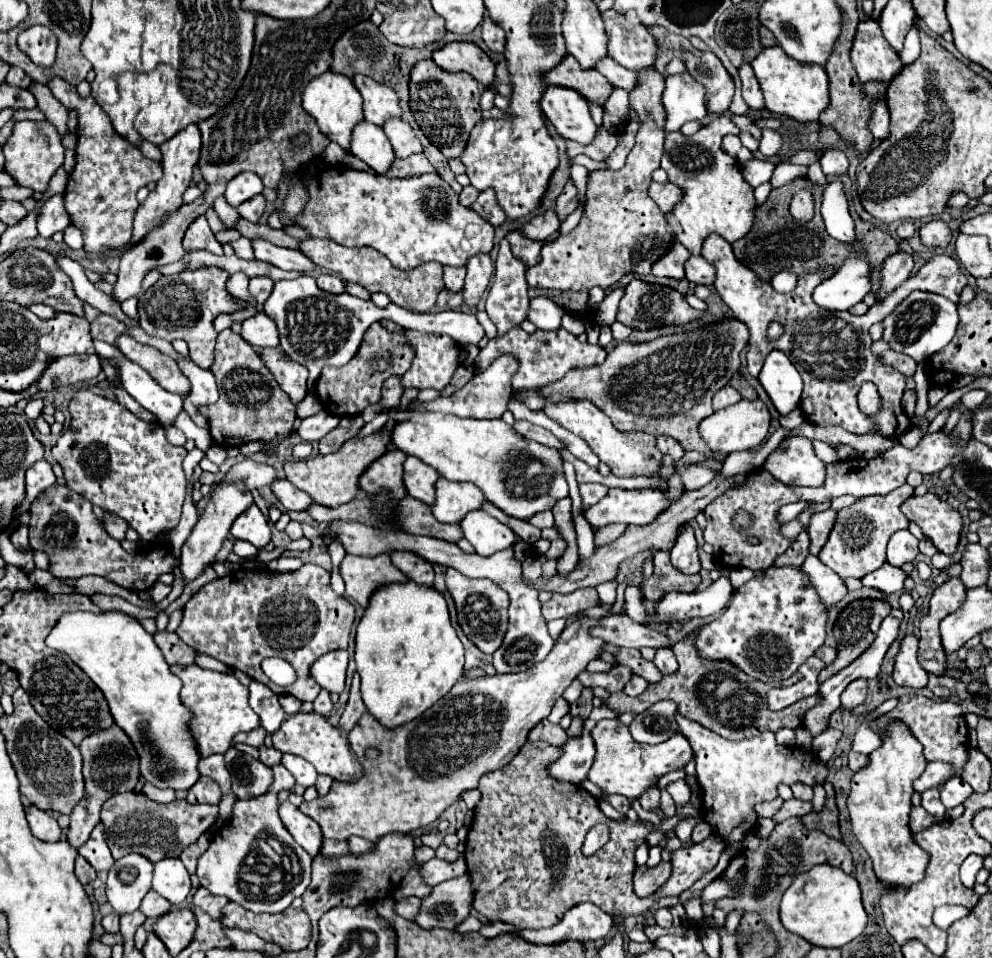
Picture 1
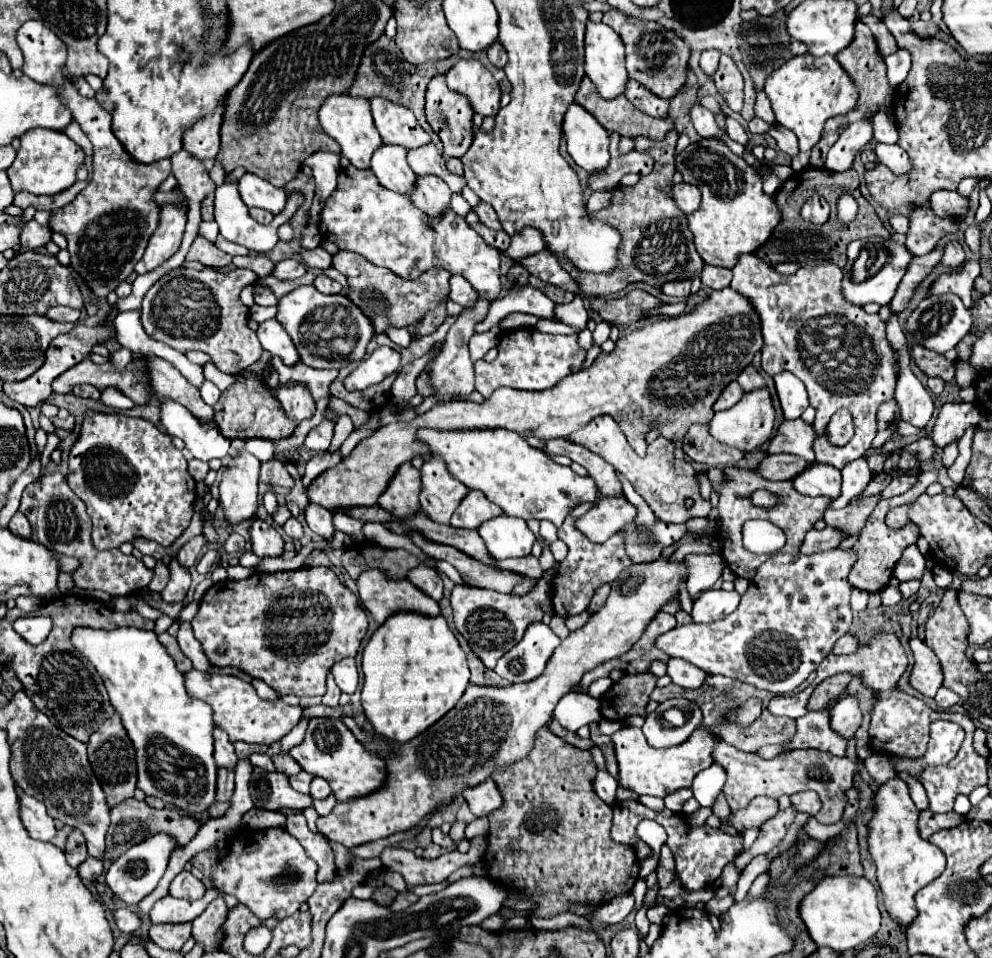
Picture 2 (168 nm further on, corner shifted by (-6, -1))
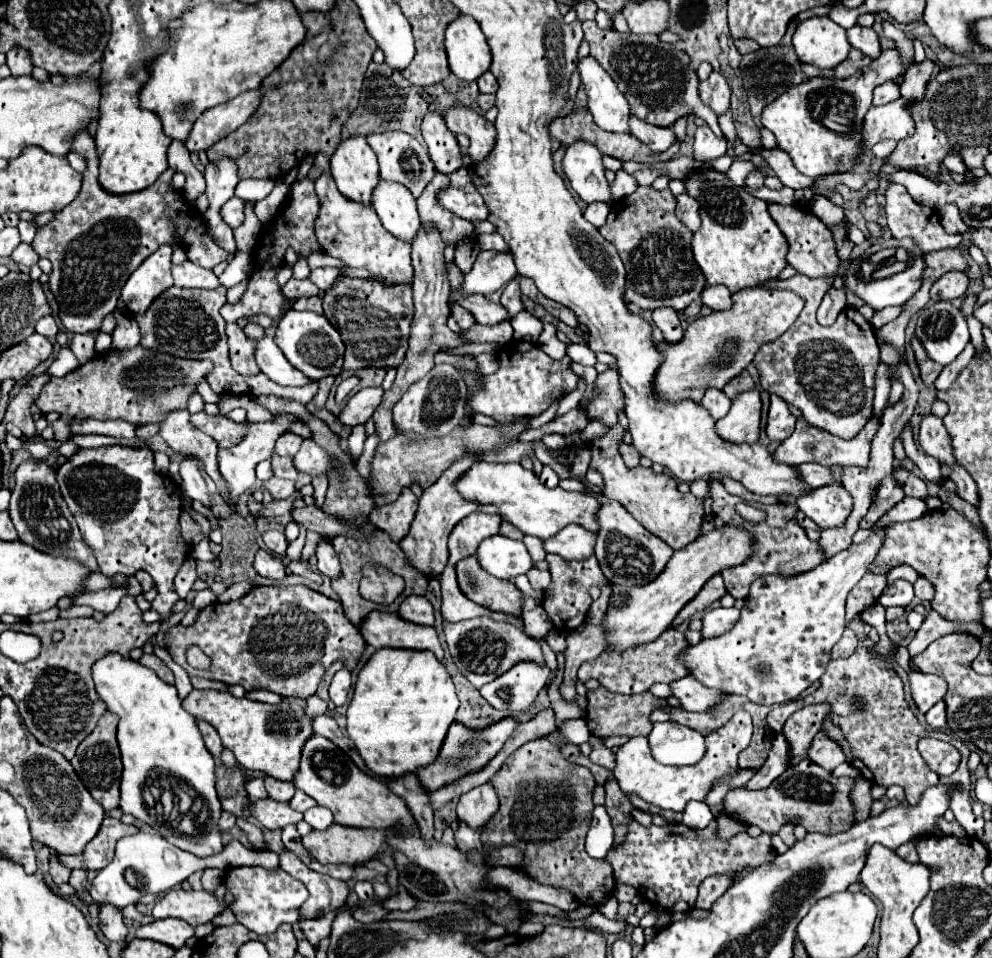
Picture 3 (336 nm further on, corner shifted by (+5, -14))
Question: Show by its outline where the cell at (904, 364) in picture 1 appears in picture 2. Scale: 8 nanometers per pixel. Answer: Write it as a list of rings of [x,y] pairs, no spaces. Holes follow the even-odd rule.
[[[919,345],[913,347],[911,355],[925,375],[929,375],[929,377],[935,375],[945,381],[951,381],[955,377],[955,363],[947,361],[943,355],[935,355],[933,351],[927,351],[925,347],[919,347]]]

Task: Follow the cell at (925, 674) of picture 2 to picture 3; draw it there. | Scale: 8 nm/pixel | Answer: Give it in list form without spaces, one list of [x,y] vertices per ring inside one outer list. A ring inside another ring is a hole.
[[[910,670],[910,684],[912,684],[912,698],[922,714],[926,714],[936,702],[944,700],[948,684],[940,676],[914,672]]]

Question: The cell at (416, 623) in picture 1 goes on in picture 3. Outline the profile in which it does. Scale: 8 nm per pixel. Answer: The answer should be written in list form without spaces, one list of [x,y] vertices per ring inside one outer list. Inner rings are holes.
[[[378,650],[360,670],[358,682],[354,686],[352,702],[346,712],[346,730],[354,742],[358,754],[362,756],[366,768],[380,778],[402,778],[414,774],[420,768],[432,764],[442,748],[450,724],[456,720],[458,696],[442,662],[432,656],[432,652],[410,652],[410,650]]]

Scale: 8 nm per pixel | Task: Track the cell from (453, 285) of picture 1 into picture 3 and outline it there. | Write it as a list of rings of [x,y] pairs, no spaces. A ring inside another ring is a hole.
[[[452,304],[452,316],[454,316],[454,320],[458,322],[458,326],[460,326],[462,330],[470,330],[470,328],[476,324],[474,316],[472,316],[466,308],[462,308],[462,306],[458,306],[458,304]]]

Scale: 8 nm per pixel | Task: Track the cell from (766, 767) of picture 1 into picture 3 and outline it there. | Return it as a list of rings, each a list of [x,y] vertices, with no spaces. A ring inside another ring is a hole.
[[[812,760],[800,762],[796,768],[788,768],[780,778],[772,782],[770,788],[760,792],[748,792],[744,788],[730,790],[726,794],[726,816],[754,824],[762,832],[776,834],[784,824],[800,824],[806,832],[820,832],[820,834],[838,834],[848,830],[854,818],[854,806],[850,800],[850,790],[854,788],[854,778],[836,778],[832,772],[812,764]]]

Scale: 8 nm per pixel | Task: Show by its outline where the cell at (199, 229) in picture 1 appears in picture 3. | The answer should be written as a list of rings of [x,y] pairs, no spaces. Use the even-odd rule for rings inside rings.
[[[190,260],[184,262],[182,266],[172,268],[174,276],[174,286],[178,288],[204,288],[204,290],[214,290],[220,286],[218,278],[214,276],[212,270],[204,270]]]

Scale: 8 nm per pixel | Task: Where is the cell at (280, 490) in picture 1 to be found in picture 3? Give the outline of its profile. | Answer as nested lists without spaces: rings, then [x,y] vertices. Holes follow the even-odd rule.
[[[322,540],[316,548],[316,556],[318,556],[318,570],[328,576],[330,580],[336,580],[342,576],[342,568],[340,568],[340,560],[334,552],[334,548],[328,544],[328,540]]]

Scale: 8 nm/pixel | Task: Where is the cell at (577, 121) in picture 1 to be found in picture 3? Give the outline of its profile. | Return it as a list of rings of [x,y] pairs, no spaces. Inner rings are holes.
[[[572,144],[564,156],[564,172],[570,180],[570,186],[586,202],[604,202],[612,204],[610,184],[604,176],[602,154],[592,148],[592,144]]]

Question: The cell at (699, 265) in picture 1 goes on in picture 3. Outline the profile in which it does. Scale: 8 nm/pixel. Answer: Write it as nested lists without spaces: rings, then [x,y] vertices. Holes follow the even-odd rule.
[[[706,286],[702,292],[702,304],[710,306],[712,310],[730,310],[732,294],[724,286]]]

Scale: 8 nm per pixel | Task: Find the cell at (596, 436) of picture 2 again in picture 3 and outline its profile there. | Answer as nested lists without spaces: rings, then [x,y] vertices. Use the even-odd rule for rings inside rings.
[[[620,424],[612,426],[610,432],[604,438],[598,438],[590,444],[592,450],[592,462],[590,466],[596,468],[604,478],[604,498],[620,502],[648,532],[670,544],[674,550],[684,548],[692,540],[700,536],[702,522],[704,522],[704,510],[702,502],[694,494],[682,494],[678,492],[678,482],[668,474],[654,474],[650,468],[636,466],[626,468],[618,446],[624,438],[624,428]]]

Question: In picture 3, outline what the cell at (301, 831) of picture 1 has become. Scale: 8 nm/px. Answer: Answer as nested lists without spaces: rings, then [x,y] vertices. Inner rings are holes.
[[[292,852],[280,854],[280,868],[288,872],[292,878],[300,880],[308,890],[308,900],[300,908],[302,920],[316,920],[320,914],[328,914],[332,910],[338,910],[344,906],[348,888],[346,882],[312,872],[306,864],[300,862],[300,858],[292,856]]]

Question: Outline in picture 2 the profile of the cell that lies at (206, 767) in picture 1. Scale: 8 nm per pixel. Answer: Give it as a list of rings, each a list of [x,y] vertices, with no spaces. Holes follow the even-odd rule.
[[[215,729],[213,737],[215,737],[215,763],[217,763],[217,767],[233,771],[237,765],[237,755],[233,751],[233,743],[219,729]]]

